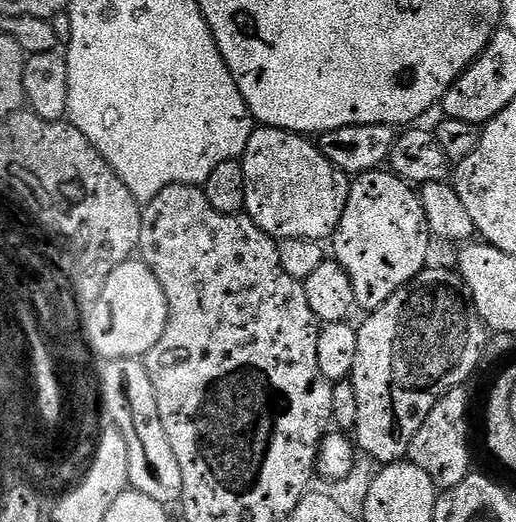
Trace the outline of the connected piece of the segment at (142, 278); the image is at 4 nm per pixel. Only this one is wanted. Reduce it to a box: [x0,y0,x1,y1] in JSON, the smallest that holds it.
[85,259,165,361]

